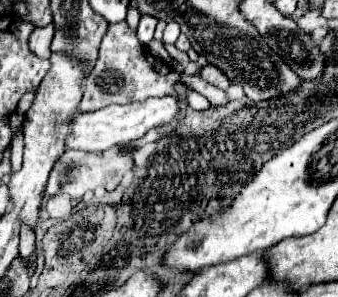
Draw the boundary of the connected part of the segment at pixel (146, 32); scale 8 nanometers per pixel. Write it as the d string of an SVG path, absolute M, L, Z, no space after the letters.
M141 16L141 22L139 22L139 28L137 28L137 36L143 44L147 44L149 40L153 40L153 32L155 32L155 26L157 26L157 20L151 18L151 16Z

